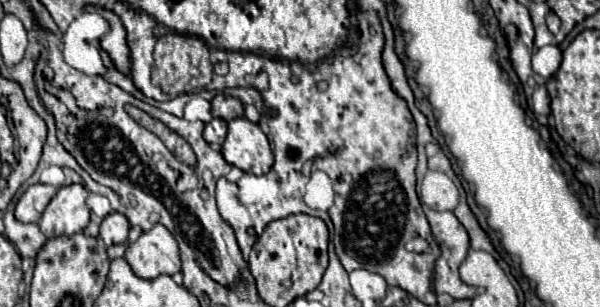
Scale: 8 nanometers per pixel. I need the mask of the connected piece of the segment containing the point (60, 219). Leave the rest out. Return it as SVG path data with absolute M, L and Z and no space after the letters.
M84 184L62 186L46 206L40 218L40 230L48 238L62 234L70 236L74 232L84 230L84 226L90 220L86 198L88 198L88 188Z

